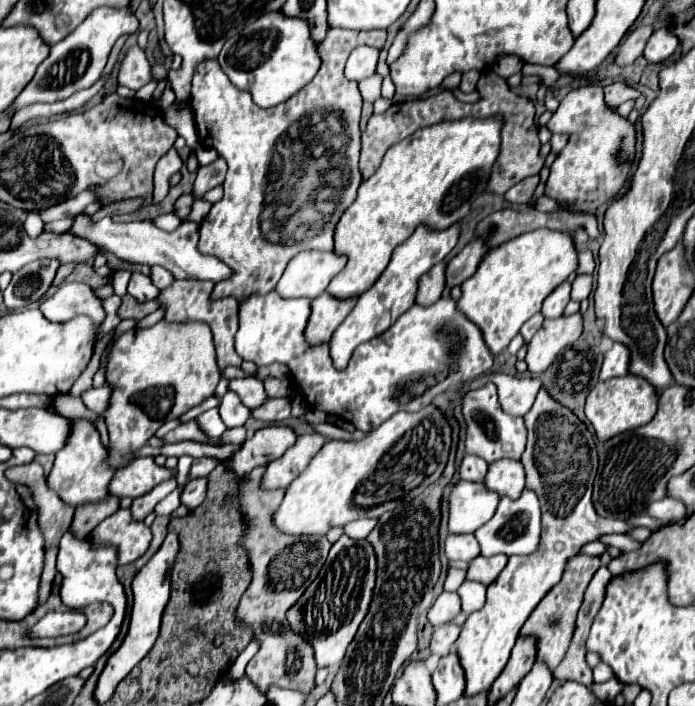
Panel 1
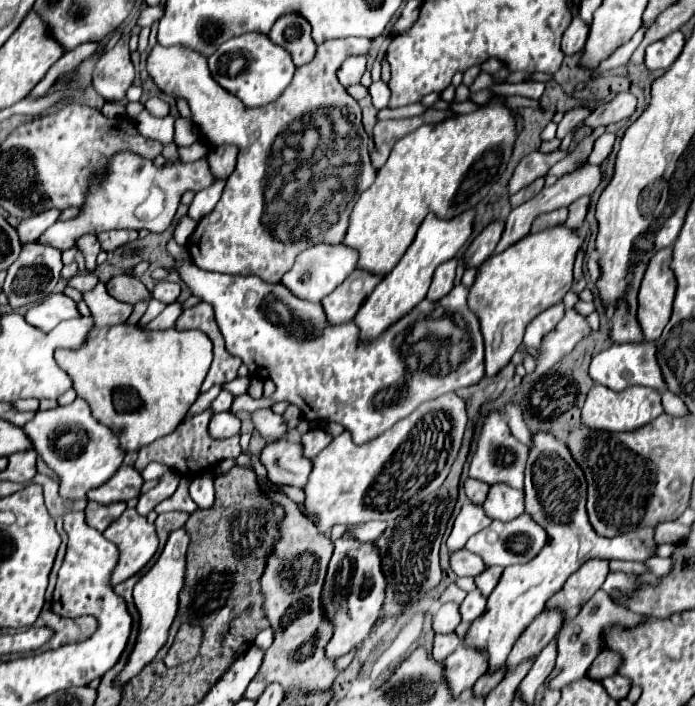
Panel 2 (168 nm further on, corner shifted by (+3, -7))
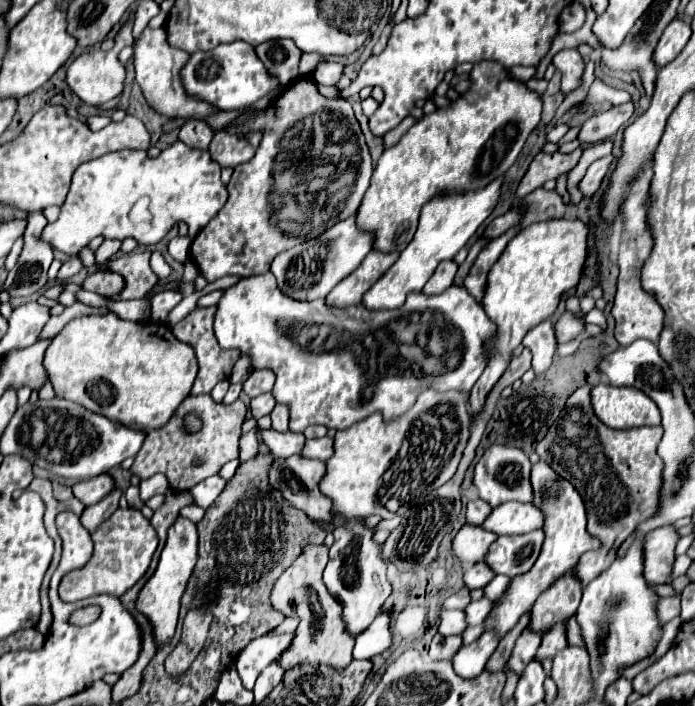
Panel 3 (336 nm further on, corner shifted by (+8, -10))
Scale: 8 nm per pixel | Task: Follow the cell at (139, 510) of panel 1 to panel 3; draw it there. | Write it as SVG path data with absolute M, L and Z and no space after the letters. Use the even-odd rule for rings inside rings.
M154 474L154 476L140 482L140 496L142 496L144 502L148 502L156 494L166 494L168 488L170 488L168 478L162 476L162 474Z

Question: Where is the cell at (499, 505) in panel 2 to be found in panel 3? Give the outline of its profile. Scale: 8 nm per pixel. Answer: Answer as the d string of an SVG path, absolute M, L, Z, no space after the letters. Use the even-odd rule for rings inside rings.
M504 502L492 508L482 528L494 534L526 534L534 528L542 528L542 512L524 502Z

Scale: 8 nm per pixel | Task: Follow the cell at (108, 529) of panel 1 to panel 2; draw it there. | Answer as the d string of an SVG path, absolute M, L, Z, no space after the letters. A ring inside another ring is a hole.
M125 509L123 515L113 521L103 535L119 549L119 561L111 575L113 587L139 573L151 561L159 545L155 525L135 509Z

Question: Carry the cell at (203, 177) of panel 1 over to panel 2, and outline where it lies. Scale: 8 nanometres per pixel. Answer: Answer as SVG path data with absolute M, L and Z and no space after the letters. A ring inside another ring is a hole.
M219 145L213 147L209 151L209 167L213 171L213 175L217 179L227 179L233 169L235 169L235 161L237 161L237 145Z

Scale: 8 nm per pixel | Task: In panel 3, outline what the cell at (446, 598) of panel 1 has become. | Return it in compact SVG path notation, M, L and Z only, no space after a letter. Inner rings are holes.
M442 610L440 614L440 626L438 632L442 636L452 636L452 634L462 634L466 628L466 616L460 610Z

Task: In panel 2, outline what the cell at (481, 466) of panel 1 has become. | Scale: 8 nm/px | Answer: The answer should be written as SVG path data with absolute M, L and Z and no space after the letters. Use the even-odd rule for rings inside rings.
M467 479L465 481L465 493L467 493L467 499L475 505L483 505L483 501L487 499L487 493L489 493L489 487L477 479Z

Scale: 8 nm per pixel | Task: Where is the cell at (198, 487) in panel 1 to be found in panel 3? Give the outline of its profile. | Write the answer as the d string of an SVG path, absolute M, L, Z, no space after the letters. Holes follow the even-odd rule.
M210 476L210 478L202 480L200 484L196 484L194 488L190 488L188 492L194 498L194 504L206 510L218 498L218 494L222 492L224 486L226 486L226 480L222 480L218 476Z

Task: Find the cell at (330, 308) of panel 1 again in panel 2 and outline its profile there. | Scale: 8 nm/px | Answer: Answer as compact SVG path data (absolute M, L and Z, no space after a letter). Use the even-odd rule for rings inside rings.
M355 269L339 289L329 293L321 303L327 313L327 319L331 323L345 323L355 317L363 301L369 297L369 293L379 285L383 277L373 275L365 269Z

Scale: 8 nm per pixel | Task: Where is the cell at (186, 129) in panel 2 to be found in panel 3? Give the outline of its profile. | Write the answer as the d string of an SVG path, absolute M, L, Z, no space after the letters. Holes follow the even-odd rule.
M182 140L170 144L166 150L160 152L158 158L148 158L142 150L118 150L78 166L72 176L72 186L61 206L60 215L55 222L45 226L42 238L70 256L76 256L96 236L118 240L136 238L138 244L156 244L180 220L188 224L190 236L194 238L200 228L204 228L206 222L212 220L212 216L222 208L226 196L226 186L220 182L220 168L206 150L190 148Z

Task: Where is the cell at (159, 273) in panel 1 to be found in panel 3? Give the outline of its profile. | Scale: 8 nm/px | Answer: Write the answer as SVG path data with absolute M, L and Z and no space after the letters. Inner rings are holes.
M162 290L150 300L150 320L152 322L164 322L168 312L182 300L182 294L178 290Z

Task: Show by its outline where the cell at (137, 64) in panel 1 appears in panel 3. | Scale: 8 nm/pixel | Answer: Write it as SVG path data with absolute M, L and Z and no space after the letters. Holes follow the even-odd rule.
M131 13L126 22L122 24L122 28L118 30L116 34L116 46L108 52L102 52L100 48L90 48L90 50L84 50L68 68L68 76L66 76L66 82L68 86L80 96L82 102L86 104L92 104L92 106L100 106L100 104L106 104L108 100L116 98L122 88L124 88L124 78L126 78L126 70L122 66L122 62L118 60L118 54L124 46L128 44L134 44L134 38L132 38L132 26L134 26L134 14Z

